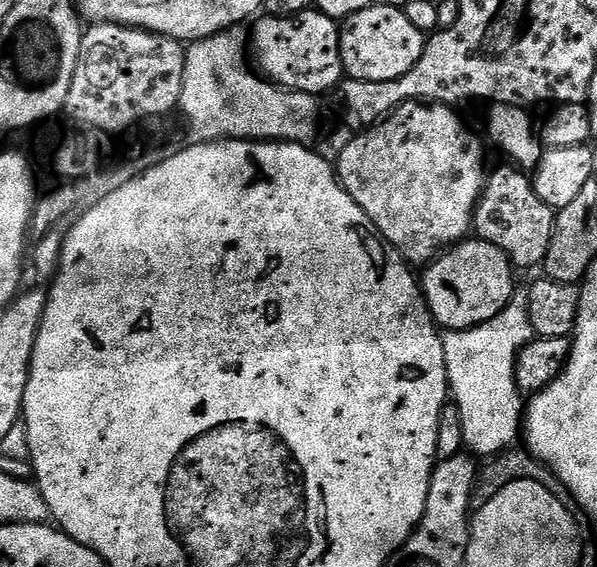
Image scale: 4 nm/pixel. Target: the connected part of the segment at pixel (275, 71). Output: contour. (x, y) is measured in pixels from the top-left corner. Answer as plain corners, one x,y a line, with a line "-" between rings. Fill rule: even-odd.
309,10
300,16
264,14
252,26
250,60
255,71
265,80
271,80
272,83
290,88
294,92
321,94
320,92
328,91
331,93
345,79
340,49
340,24
326,14
318,10

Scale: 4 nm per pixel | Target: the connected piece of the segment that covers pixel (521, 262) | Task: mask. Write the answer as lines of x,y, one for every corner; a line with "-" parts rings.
515,166
500,168
484,181
484,191
476,204
474,232
479,239
498,246
507,254
513,269
536,268
544,263
550,250
552,227
556,224
556,212
534,190
531,179

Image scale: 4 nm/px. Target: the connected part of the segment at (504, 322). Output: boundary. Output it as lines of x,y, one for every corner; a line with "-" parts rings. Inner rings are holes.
514,298
494,318
490,318
490,322
482,322
473,328
445,331
442,339
448,391
451,403
456,405
462,418
464,448
477,457
486,456
485,458
495,457
511,449
522,432
522,394
516,389
513,366
516,364
517,354
534,339
527,299

